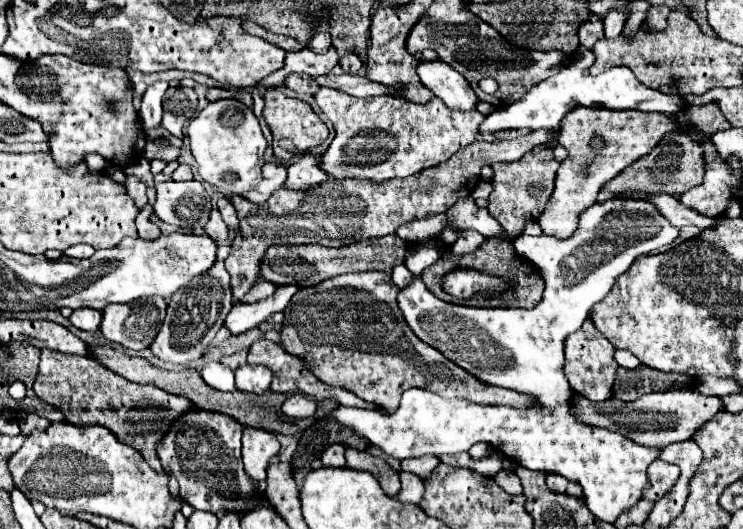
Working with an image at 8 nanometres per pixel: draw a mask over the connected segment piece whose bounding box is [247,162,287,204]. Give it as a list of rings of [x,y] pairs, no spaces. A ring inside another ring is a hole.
[[[267,162],[263,166],[263,180],[261,180],[261,184],[247,192],[249,194],[247,200],[257,202],[257,204],[265,202],[275,190],[279,190],[283,186],[285,178],[287,178],[287,166],[285,164],[281,164],[281,162]]]

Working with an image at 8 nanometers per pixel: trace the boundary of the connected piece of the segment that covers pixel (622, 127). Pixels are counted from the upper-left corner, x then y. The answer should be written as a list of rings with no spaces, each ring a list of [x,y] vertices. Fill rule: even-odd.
[[[579,106],[569,112],[561,120],[559,142],[567,148],[569,156],[561,162],[555,178],[555,190],[549,198],[543,214],[539,216],[539,226],[545,234],[555,236],[559,240],[571,238],[579,226],[579,216],[583,210],[597,202],[597,192],[603,184],[615,178],[625,166],[635,162],[637,158],[651,152],[651,148],[669,132],[675,130],[677,124],[671,118],[657,112],[637,112],[637,110],[593,110]],[[593,134],[599,134],[607,140],[607,148],[603,152],[593,152],[589,148],[589,140]]]

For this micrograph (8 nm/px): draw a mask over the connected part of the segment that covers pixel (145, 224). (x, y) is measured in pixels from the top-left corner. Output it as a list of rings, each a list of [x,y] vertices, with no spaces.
[[[147,203],[135,219],[138,235],[140,238],[145,238],[145,240],[155,240],[161,235],[160,229],[149,219],[152,212],[152,206]]]

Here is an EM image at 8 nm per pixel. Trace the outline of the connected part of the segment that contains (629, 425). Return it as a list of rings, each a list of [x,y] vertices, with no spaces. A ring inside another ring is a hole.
[[[667,390],[667,392],[655,392],[641,396],[635,402],[623,402],[619,398],[609,398],[603,402],[591,402],[587,396],[573,392],[573,404],[571,412],[573,416],[591,426],[601,426],[611,432],[629,436],[633,442],[641,446],[667,446],[673,442],[689,440],[699,428],[699,424],[705,424],[715,416],[715,412],[723,410],[723,404],[715,396],[705,396],[697,390]]]

